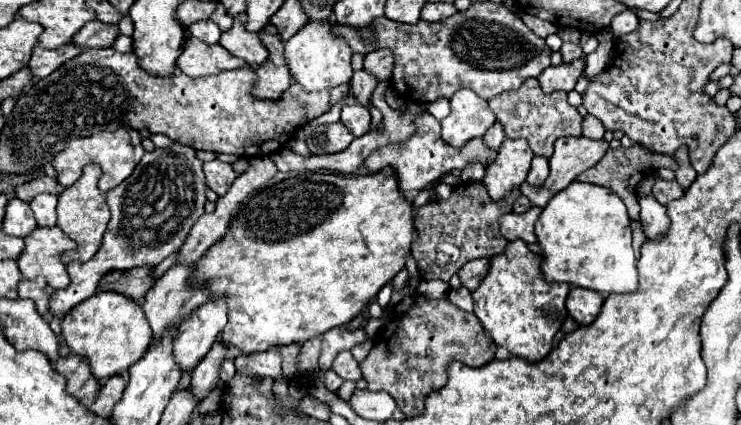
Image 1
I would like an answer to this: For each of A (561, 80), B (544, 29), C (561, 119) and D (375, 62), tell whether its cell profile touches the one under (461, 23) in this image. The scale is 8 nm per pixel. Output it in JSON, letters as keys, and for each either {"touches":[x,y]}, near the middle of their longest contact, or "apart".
{"A":{"touches":[543,71]},"B":{"touches":[531,29]},"C":{"touches":[513,89]},"D":{"touches":[392,57]}}

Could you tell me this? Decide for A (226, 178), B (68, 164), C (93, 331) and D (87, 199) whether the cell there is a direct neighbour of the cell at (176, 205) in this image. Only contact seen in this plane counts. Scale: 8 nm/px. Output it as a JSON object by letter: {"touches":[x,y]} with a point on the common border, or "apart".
{"A":{"touches":[204,174]},"B":{"touches":[128,176]},"C":{"touches":[79,302]},"D":{"touches":[102,236]}}

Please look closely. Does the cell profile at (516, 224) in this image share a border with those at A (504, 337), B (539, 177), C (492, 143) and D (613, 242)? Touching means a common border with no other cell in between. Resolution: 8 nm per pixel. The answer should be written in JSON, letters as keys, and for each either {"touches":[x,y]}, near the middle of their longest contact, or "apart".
{"A":{"touches":[520,239]},"B":"apart","C":"apart","D":{"touches":[534,226]}}

